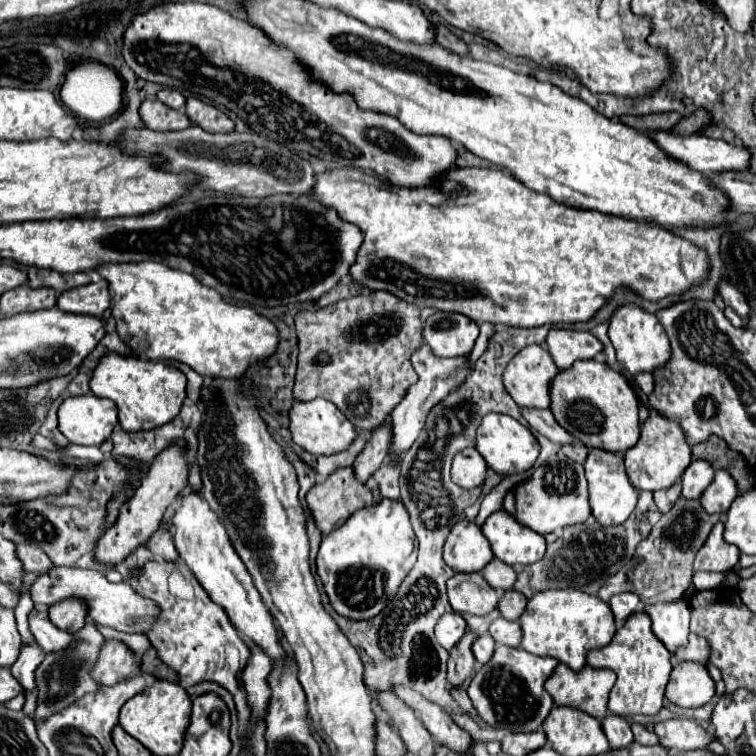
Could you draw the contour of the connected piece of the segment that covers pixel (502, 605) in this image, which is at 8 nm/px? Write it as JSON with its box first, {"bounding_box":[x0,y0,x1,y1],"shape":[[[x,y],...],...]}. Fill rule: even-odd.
{"bounding_box":[498,589,528,621],"shape":[[[510,589],[510,591],[506,591],[502,595],[502,599],[498,603],[498,609],[500,609],[500,613],[502,613],[504,619],[518,621],[520,615],[524,613],[524,609],[526,609],[526,603],[528,603],[528,599],[522,593]]]}

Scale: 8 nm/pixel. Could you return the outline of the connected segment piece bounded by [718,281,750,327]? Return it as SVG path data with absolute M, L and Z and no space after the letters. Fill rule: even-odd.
M722 281L722 283L718 285L718 291L720 291L720 297L724 299L724 303L726 303L728 307L732 307L732 309L742 317L744 327L748 327L750 307L748 307L748 303L746 303L746 297L742 297L740 291L738 291L732 283L728 283L728 281Z

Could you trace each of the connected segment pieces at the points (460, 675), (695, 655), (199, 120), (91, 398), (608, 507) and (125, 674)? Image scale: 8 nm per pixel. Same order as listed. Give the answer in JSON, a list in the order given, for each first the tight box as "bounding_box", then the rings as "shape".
[{"bounding_box":[448,631,476,687],"shape":[[[466,631],[466,635],[456,643],[454,649],[450,649],[450,659],[448,659],[448,681],[454,687],[460,687],[464,681],[472,677],[472,665],[474,665],[474,655],[472,655],[472,643],[476,635],[472,631]]]},{"bounding_box":[674,633,708,663],"shape":[[[690,633],[688,645],[686,647],[678,647],[678,653],[674,653],[674,659],[676,661],[700,661],[700,663],[706,663],[706,659],[708,659],[706,639]]]},{"bounding_box":[186,99,234,133],"shape":[[[198,99],[186,101],[186,115],[190,117],[192,125],[202,127],[204,131],[210,131],[210,133],[230,133],[230,131],[234,131],[234,123],[232,123],[232,119],[228,119],[228,115],[224,115],[216,107],[206,105]]]},{"bounding_box":[58,395,118,445],"shape":[[[96,395],[68,397],[58,409],[58,427],[74,445],[102,445],[118,423],[116,405]]]},{"bounding_box":[584,449,638,525],"shape":[[[592,449],[584,463],[586,479],[588,479],[588,493],[590,493],[590,509],[594,519],[600,525],[620,525],[628,519],[628,515],[636,507],[638,491],[630,485],[628,475],[624,471],[624,457],[622,453],[608,453],[602,449]]]},{"bounding_box":[90,639,142,685],"shape":[[[106,639],[90,675],[94,675],[100,685],[114,685],[122,679],[140,677],[142,665],[140,661],[136,661],[132,649],[126,647],[122,641]]]}]

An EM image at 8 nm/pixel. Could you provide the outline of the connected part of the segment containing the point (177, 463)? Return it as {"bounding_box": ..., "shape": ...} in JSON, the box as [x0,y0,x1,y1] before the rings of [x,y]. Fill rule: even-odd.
{"bounding_box":[94,443,188,565],"shape":[[[170,443],[166,451],[156,455],[150,469],[144,473],[140,487],[136,493],[120,507],[120,515],[112,527],[104,531],[94,547],[94,561],[102,565],[118,565],[122,563],[136,547],[144,545],[160,527],[166,509],[174,503],[176,495],[188,487],[188,461],[186,461],[186,445]]]}

